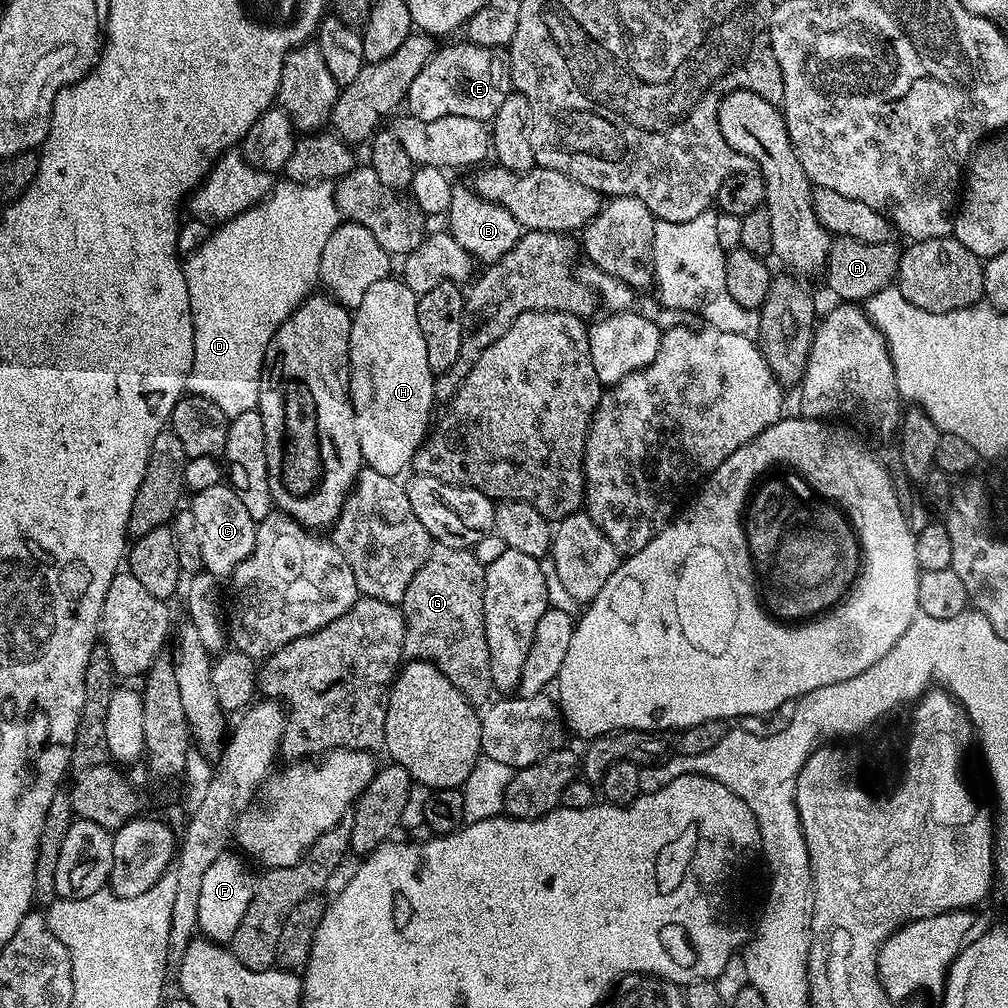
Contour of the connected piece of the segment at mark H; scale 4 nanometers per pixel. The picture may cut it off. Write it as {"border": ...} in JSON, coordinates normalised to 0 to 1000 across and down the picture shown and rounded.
{"border":[[[386,276],[379,280],[371,280],[367,288],[363,288],[363,296],[351,308],[349,314],[349,326],[347,327],[347,351],[345,352],[345,386],[349,392],[349,402],[351,403],[351,415],[353,416],[353,426],[355,427],[355,442],[357,443],[357,455],[364,463],[375,466],[375,470],[396,473],[400,464],[404,465],[409,459],[411,450],[417,445],[417,439],[427,428],[427,418],[430,416],[429,401],[433,397],[429,378],[431,371],[427,367],[427,359],[423,359],[423,335],[419,331],[419,323],[415,323],[415,308],[413,307],[413,293],[401,282],[400,277]]]}

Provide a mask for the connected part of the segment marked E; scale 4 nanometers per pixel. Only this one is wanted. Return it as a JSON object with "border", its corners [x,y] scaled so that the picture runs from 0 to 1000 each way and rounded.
{"border":[[[463,42],[444,44],[441,48],[434,47],[423,65],[415,69],[415,77],[407,81],[403,111],[416,119],[453,115],[484,121],[494,113],[494,105],[502,101],[507,90],[508,64],[497,49]]]}

